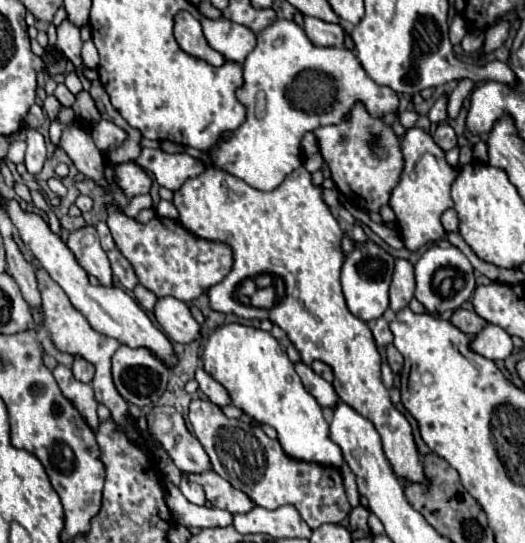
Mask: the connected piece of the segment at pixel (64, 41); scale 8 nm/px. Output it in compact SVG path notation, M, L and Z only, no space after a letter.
M68 18L62 20L62 24L56 28L58 30L58 42L56 46L66 54L66 58L76 66L78 72L82 72L88 80L96 80L98 78L98 72L96 70L90 70L82 64L82 58L80 58L80 48L82 48L82 40L80 40L80 30L78 26L74 26Z

